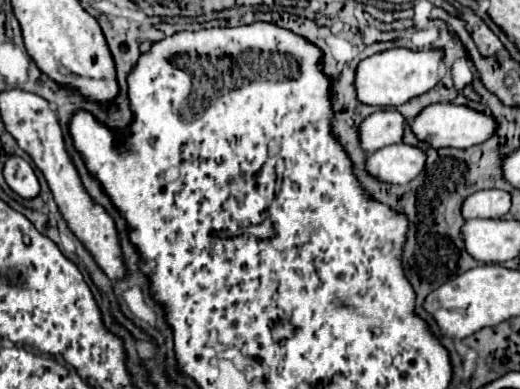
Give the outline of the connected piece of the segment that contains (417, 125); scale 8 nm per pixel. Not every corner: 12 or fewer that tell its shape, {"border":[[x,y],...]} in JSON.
{"border":[[431,104],[411,122],[431,148],[469,148],[495,120],[467,106]]}

